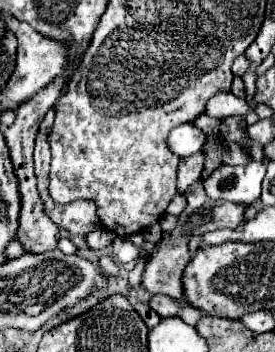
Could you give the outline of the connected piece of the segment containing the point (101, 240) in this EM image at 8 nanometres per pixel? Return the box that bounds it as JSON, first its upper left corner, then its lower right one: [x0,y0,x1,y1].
[84,228,116,250]

